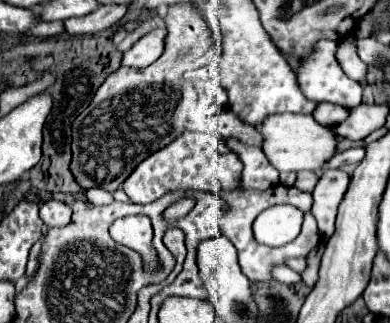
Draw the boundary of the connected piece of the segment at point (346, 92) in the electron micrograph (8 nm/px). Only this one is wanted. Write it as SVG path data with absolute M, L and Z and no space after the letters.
M328 39L318 41L314 45L314 51L300 61L300 67L296 71L298 85L300 85L300 91L312 101L330 101L338 105L348 105L352 109L362 103L362 87L358 85L358 81L352 81L350 77L346 77L346 73L340 69L334 57L336 47L338 47L336 41L328 41Z

